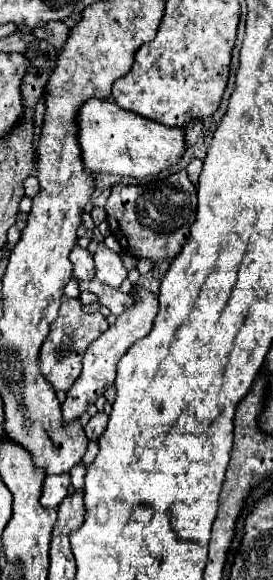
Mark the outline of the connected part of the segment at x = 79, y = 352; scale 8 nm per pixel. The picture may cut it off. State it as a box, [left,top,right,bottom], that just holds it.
[41,296,109,392]

